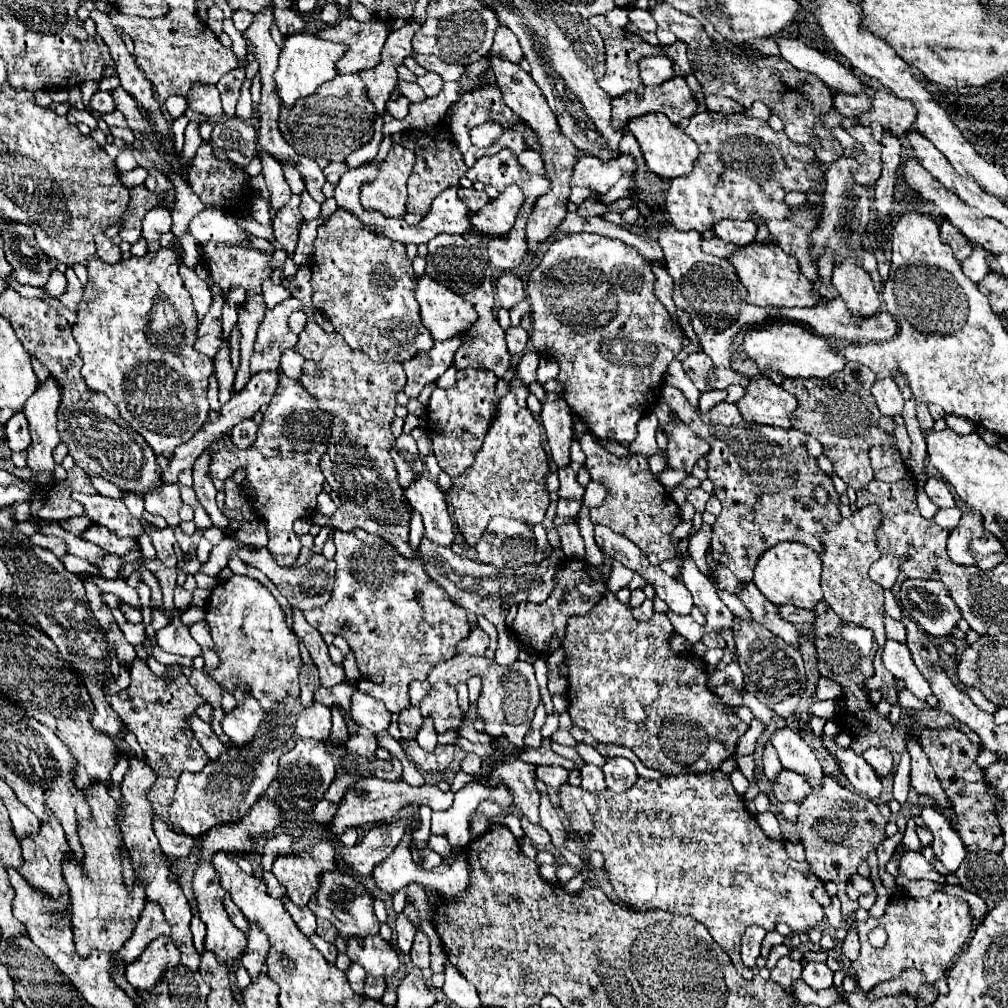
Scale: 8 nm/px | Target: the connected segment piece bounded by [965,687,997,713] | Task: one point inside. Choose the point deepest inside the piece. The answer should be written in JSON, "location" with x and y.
{"location":[975,695]}

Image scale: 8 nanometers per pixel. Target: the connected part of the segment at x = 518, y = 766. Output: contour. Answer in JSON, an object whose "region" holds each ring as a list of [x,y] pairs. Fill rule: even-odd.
{"region":[[[511,759],[503,765],[499,765],[493,771],[491,783],[503,781],[507,787],[511,787],[513,799],[523,815],[531,823],[539,823],[539,791],[535,787],[535,765],[525,763],[521,759]]]}

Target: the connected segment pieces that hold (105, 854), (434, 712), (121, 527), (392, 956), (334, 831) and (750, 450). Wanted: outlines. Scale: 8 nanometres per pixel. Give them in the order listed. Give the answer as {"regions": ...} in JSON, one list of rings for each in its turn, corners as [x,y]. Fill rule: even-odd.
{"regions":[[[[95,785],[87,789],[87,801],[91,805],[93,811],[93,819],[91,821],[79,821],[79,837],[85,849],[85,871],[77,869],[77,865],[73,865],[73,869],[63,869],[63,875],[67,879],[67,885],[71,887],[71,905],[73,905],[73,933],[75,933],[75,945],[77,945],[77,953],[87,957],[91,949],[97,951],[119,951],[123,947],[123,943],[131,937],[135,923],[139,919],[139,913],[143,909],[145,903],[145,885],[141,879],[137,879],[137,875],[133,875],[133,891],[127,889],[125,881],[123,881],[123,851],[129,851],[123,843],[123,835],[121,835],[121,827],[119,827],[119,813],[121,807],[119,803],[109,795],[107,787],[103,785]]],[[[439,681],[433,685],[431,693],[421,703],[421,715],[431,715],[435,721],[435,731],[453,731],[465,721],[465,713],[457,703],[455,687]]],[[[73,492],[71,497],[81,501],[85,505],[85,515],[91,517],[95,523],[109,527],[119,537],[137,537],[143,531],[143,523],[133,519],[123,505],[121,499],[111,499],[103,495],[87,495],[80,492]]],[[[381,935],[351,937],[347,939],[345,953],[357,965],[361,965],[371,977],[391,977],[401,965],[397,951],[391,943],[383,941]]],[[[371,777],[367,781],[359,781],[359,783],[353,783],[353,787],[343,795],[343,799],[339,801],[339,807],[337,807],[337,813],[333,817],[333,821],[329,821],[325,827],[323,827],[323,833],[331,833],[333,837],[339,837],[343,835],[345,829],[349,827],[361,827],[365,823],[383,823],[383,821],[393,821],[397,819],[397,813],[403,805],[409,805],[409,803],[419,803],[419,805],[429,805],[433,811],[443,811],[445,807],[451,807],[453,803],[453,791],[439,791],[437,785],[421,785],[421,787],[411,787],[409,783],[405,781],[383,781],[383,779],[377,779],[377,777]]],[[[671,385],[661,387],[660,401],[667,403],[697,437],[711,445],[705,455],[707,475],[723,507],[713,523],[713,559],[749,583],[759,555],[779,541],[799,541],[811,547],[823,561],[823,599],[843,621],[871,629],[879,647],[883,647],[887,641],[883,627],[883,587],[869,577],[871,563],[881,557],[875,545],[875,533],[883,521],[879,507],[870,504],[849,519],[843,519],[839,513],[839,493],[831,477],[819,469],[817,459],[807,453],[805,443],[809,435],[803,431],[747,423],[737,405],[731,403],[719,403],[701,417],[687,403],[685,395]],[[817,485],[829,491],[827,505],[813,501],[813,489]]]]}

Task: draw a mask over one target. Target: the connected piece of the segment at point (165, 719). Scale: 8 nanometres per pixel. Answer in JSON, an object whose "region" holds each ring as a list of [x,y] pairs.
{"region":[[[137,657],[131,665],[131,683],[127,689],[119,693],[107,695],[109,705],[121,717],[129,731],[137,737],[145,753],[145,763],[157,773],[157,781],[151,787],[151,803],[153,805],[171,805],[179,775],[183,771],[199,773],[209,763],[207,753],[195,739],[187,719],[195,713],[197,707],[205,703],[205,699],[189,685],[187,677],[181,673],[173,679],[157,677],[149,665]]]}

